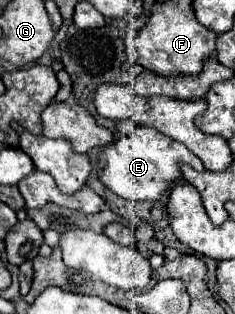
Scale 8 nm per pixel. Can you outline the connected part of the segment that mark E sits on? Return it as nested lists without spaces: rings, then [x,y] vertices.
[[[119,120],[117,140],[97,152],[99,180],[117,196],[127,200],[159,200],[171,184],[181,178],[181,162],[193,166],[195,170],[203,170],[203,164],[181,142],[167,138],[149,126],[139,126],[133,120]]]

